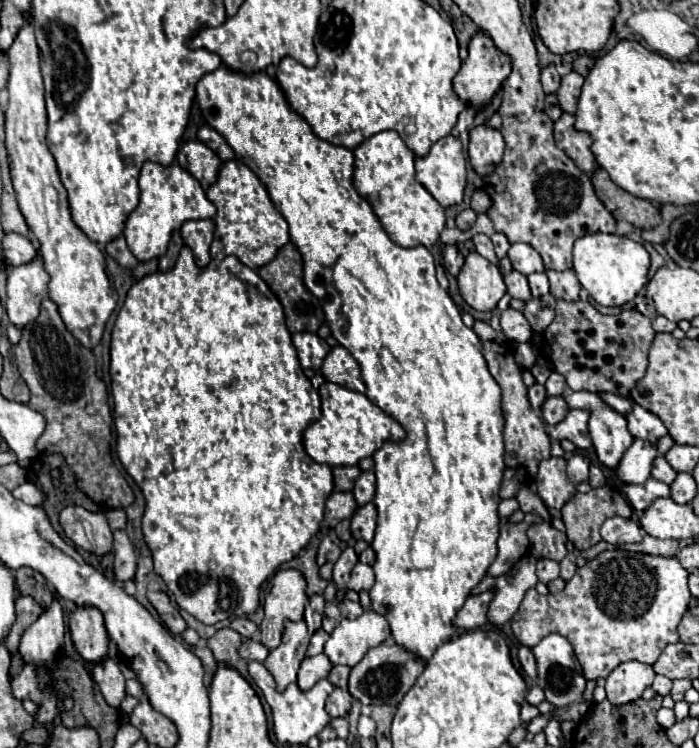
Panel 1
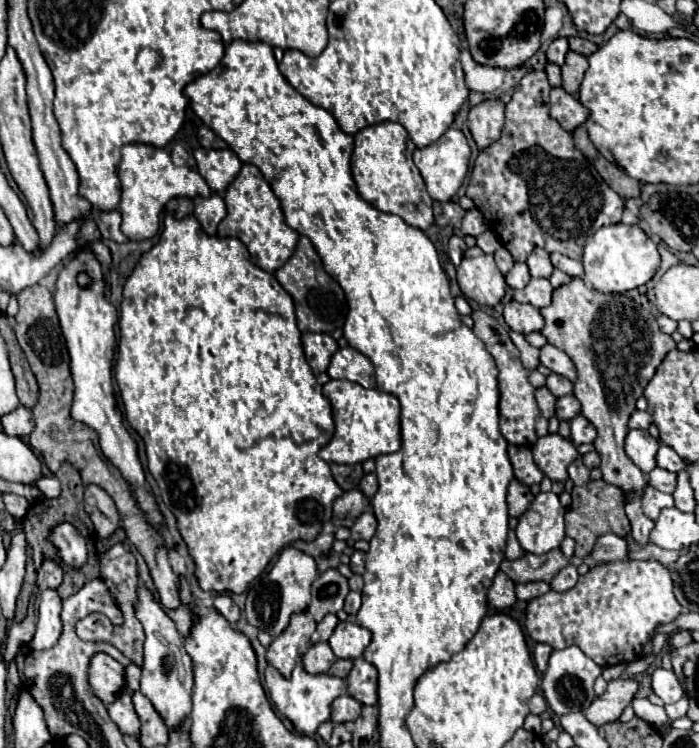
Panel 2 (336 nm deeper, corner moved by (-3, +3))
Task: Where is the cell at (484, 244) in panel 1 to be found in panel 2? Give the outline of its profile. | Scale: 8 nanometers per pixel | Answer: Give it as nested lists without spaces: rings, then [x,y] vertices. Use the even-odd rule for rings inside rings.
[[[477,208],[469,210],[463,218],[463,224],[461,224],[461,232],[463,234],[471,234],[471,236],[479,236],[487,230],[487,224],[485,224],[485,218],[481,216],[481,212],[477,212]]]

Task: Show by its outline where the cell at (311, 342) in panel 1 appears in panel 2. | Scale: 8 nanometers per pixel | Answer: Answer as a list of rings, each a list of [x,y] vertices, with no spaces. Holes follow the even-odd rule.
[[[305,332],[302,335],[303,350],[309,366],[315,374],[327,370],[331,356],[337,352],[337,342],[327,333]]]

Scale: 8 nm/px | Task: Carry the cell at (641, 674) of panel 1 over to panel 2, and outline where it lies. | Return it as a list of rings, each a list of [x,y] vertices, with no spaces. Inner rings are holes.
[[[615,678],[615,680],[609,680],[605,694],[593,700],[593,704],[589,706],[585,716],[595,726],[603,726],[607,722],[615,722],[621,716],[621,712],[635,698],[637,688],[639,688],[639,684],[637,684],[635,678]]]

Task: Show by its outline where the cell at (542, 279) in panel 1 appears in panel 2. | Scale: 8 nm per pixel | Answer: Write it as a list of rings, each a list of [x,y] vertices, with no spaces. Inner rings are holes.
[[[531,278],[531,282],[525,288],[515,290],[513,298],[517,302],[527,302],[537,308],[543,308],[543,306],[549,306],[551,294],[553,294],[553,286],[549,284],[547,278]]]

